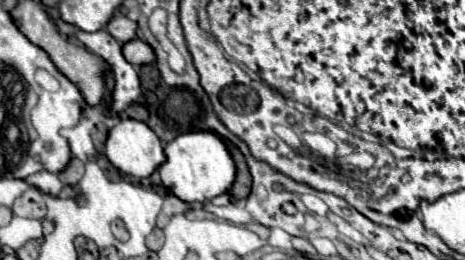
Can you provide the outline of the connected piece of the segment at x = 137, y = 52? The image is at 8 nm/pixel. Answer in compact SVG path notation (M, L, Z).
M131 39L123 45L123 57L131 63L131 65L151 65L155 61L153 57L153 49L149 49L149 45L145 45L145 41L141 39Z

